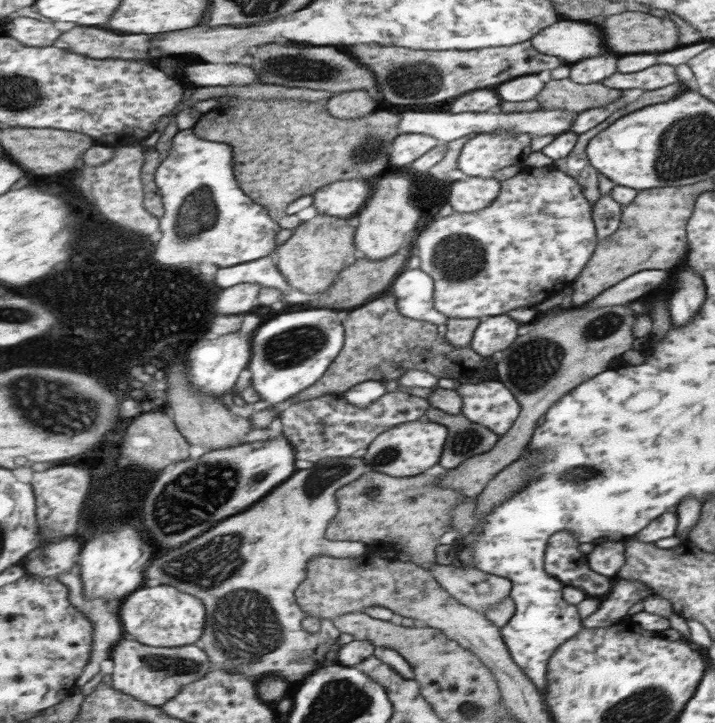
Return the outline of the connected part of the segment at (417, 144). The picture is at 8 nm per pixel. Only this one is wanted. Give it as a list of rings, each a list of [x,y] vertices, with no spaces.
[[[401,133],[391,142],[391,151],[388,153],[389,166],[395,166],[395,168],[407,166],[437,144],[431,136]]]

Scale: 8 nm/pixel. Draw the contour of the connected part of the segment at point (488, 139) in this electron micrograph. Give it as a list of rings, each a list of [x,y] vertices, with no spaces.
[[[496,133],[495,136],[477,134],[463,144],[456,161],[456,169],[465,176],[491,178],[497,170],[516,164],[527,154],[529,154],[529,136],[525,136],[525,134],[521,134],[521,136],[509,136],[509,133]]]

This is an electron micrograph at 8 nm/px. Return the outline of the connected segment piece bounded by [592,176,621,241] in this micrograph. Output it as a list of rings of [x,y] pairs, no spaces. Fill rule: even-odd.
[[[605,176],[599,178],[597,182],[599,190],[601,190],[602,198],[597,200],[597,203],[593,204],[593,216],[595,217],[597,227],[597,240],[603,240],[607,238],[609,234],[613,234],[617,230],[620,222],[619,204],[614,202],[609,196],[609,190],[611,190],[616,184],[613,184],[611,180],[607,180]]]

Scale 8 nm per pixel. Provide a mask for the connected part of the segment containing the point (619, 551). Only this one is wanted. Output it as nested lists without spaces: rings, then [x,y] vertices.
[[[604,541],[594,544],[587,555],[587,564],[593,572],[601,576],[613,576],[619,572],[619,566],[623,565],[623,549],[625,541]]]

